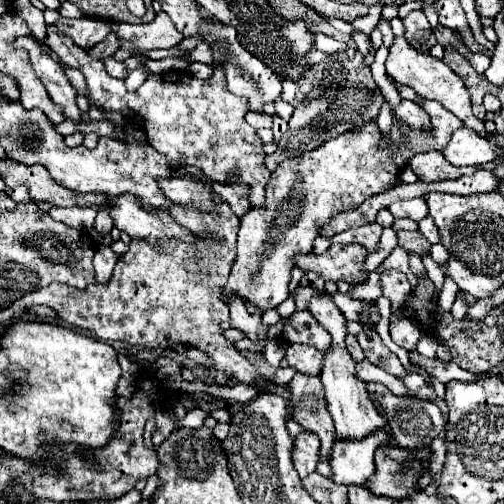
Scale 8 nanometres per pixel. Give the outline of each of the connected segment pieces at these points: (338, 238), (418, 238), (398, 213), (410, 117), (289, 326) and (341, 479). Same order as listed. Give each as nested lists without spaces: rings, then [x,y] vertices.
[[[368,223],[362,227],[352,227],[348,231],[342,231],[342,233],[334,235],[330,241],[332,243],[360,243],[372,253],[378,247],[380,235],[382,235],[382,227],[378,223]]]
[[[400,231],[398,233],[398,245],[406,253],[418,253],[420,257],[430,255],[430,247],[432,247],[420,231]]]
[[[424,197],[392,203],[388,209],[390,209],[390,213],[394,217],[408,217],[412,221],[420,221],[420,219],[424,219],[428,215],[428,205],[426,205]]]
[[[402,101],[394,113],[416,131],[424,131],[430,127],[430,115],[424,109],[420,109],[414,101]]]
[[[296,311],[294,315],[290,315],[284,323],[282,337],[288,343],[312,345],[322,353],[326,353],[326,349],[330,347],[330,335],[316,323],[310,311]]]
[[[374,433],[364,441],[336,441],[330,449],[332,481],[342,485],[366,485],[376,471],[374,453],[380,445],[388,445],[388,433]]]

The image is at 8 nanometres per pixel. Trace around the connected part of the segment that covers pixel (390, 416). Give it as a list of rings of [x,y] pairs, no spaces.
[[[368,383],[368,393],[378,409],[378,413],[388,419],[390,425],[390,435],[392,439],[402,447],[422,447],[422,445],[430,445],[432,439],[444,429],[446,421],[440,413],[440,409],[430,403],[430,401],[422,401],[422,399],[414,399],[414,397],[398,397],[394,393],[388,391],[388,387],[378,385],[378,383]]]

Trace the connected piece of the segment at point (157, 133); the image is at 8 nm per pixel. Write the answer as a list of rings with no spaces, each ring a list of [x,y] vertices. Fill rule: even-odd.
[[[54,25],[46,27],[46,45],[70,67],[84,73],[90,97],[98,101],[104,109],[120,111],[130,123],[144,127],[148,143],[168,157],[168,163],[196,165],[216,183],[248,183],[250,201],[254,207],[264,203],[264,187],[270,181],[270,171],[264,165],[262,141],[256,135],[256,129],[244,121],[248,113],[248,101],[236,97],[226,87],[226,77],[220,67],[214,67],[210,79],[202,81],[188,77],[184,73],[150,73],[142,87],[134,93],[128,93],[124,81],[114,79],[106,73],[100,59],[92,59],[86,49],[78,47],[72,37],[62,35]],[[238,169],[240,177],[230,179],[230,171]]]

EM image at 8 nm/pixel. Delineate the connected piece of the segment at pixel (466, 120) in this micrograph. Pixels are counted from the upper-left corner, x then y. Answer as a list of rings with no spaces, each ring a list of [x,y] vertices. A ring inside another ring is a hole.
[[[394,37],[394,41],[392,41],[388,51],[390,53],[388,53],[388,59],[386,59],[386,73],[396,83],[412,87],[420,97],[438,101],[444,109],[454,113],[464,123],[464,127],[468,127],[468,129],[472,129],[472,131],[476,131],[476,133],[480,133],[484,137],[490,137],[490,133],[486,133],[486,129],[484,129],[484,123],[480,119],[476,119],[472,109],[470,109],[470,93],[468,93],[468,89],[464,87],[462,79],[456,73],[452,73],[452,69],[448,65],[444,65],[442,61],[434,59],[428,53],[420,53],[420,51],[412,49],[404,41],[404,37]]]

